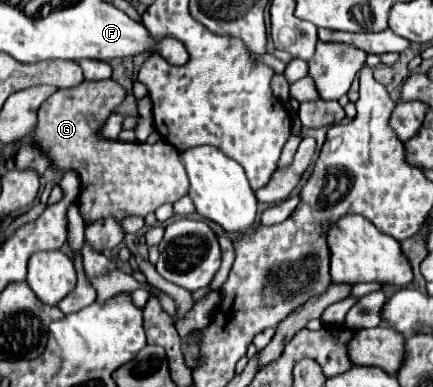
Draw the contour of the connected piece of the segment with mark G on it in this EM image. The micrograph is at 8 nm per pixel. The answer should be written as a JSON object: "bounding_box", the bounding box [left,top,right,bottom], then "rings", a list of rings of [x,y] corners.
{"bounding_box":[20,79,188,223],"rings":[[[112,79],[106,81],[82,81],[82,85],[76,85],[74,89],[60,89],[54,93],[38,111],[38,125],[36,131],[22,139],[20,143],[26,143],[30,139],[38,141],[42,151],[46,151],[52,159],[52,163],[64,173],[66,169],[76,169],[82,181],[82,191],[80,191],[80,213],[86,219],[86,223],[106,219],[106,217],[116,217],[118,221],[126,215],[140,215],[146,217],[152,213],[156,207],[162,203],[174,203],[180,197],[188,193],[188,177],[184,171],[184,165],[178,157],[178,151],[168,145],[163,139],[155,144],[147,142],[124,142],[110,141],[100,137],[100,129],[108,115],[114,111],[116,105],[120,105],[126,97],[126,89],[118,85]]]}

